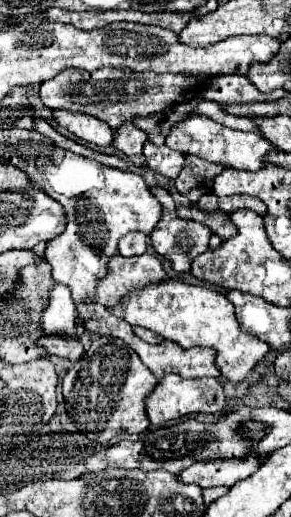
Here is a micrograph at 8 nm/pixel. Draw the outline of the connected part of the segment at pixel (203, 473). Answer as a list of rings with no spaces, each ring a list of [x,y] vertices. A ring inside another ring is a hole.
[[[247,457],[243,461],[221,461],[221,463],[193,463],[189,469],[179,473],[179,479],[183,483],[195,483],[199,487],[233,487],[237,481],[247,479],[251,473],[255,473],[259,465],[259,459]]]

